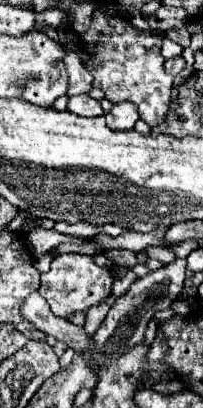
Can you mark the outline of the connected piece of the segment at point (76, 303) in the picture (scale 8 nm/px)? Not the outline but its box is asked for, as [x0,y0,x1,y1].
[40,254,110,318]

